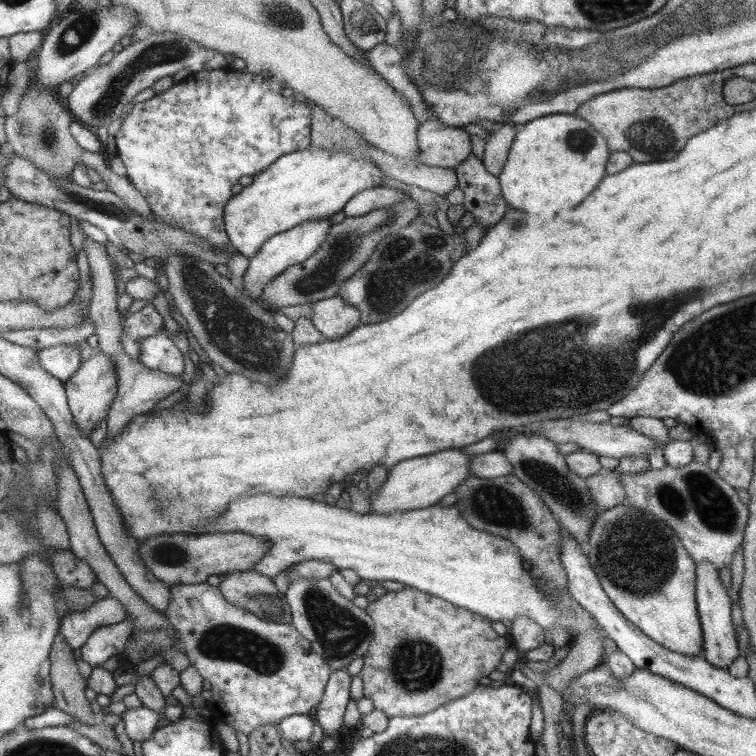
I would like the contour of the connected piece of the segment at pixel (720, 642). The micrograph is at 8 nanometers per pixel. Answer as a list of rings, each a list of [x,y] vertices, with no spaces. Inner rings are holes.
[[[712,562],[696,563],[696,603],[703,631],[703,658],[712,666],[728,669],[739,656],[738,641],[732,623],[732,600],[720,580],[719,571]]]

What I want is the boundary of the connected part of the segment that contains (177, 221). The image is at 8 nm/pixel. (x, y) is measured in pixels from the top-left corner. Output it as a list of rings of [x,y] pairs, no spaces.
[[[227,66],[218,70],[202,70],[191,73],[185,80],[173,84],[168,90],[156,93],[152,98],[144,102],[138,102],[130,106],[127,118],[124,119],[122,127],[118,130],[114,141],[117,143],[116,156],[122,159],[127,169],[127,178],[130,183],[148,200],[153,212],[168,226],[182,228],[192,234],[200,234],[200,239],[211,243],[216,249],[226,249],[231,246],[230,238],[224,229],[224,206],[234,196],[232,186],[239,184],[240,178],[244,176],[254,177],[260,172],[268,169],[268,166],[283,154],[307,150],[311,146],[311,106],[306,102],[296,101],[294,93],[288,92],[281,82],[275,78],[266,79],[262,75],[252,74],[245,70],[236,70]]]

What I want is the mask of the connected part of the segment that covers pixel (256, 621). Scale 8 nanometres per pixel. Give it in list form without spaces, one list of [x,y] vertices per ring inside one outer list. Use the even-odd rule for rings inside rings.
[[[207,582],[172,585],[170,590],[171,600],[164,614],[180,635],[178,646],[188,656],[191,666],[203,676],[203,680],[210,682],[212,699],[209,707],[224,716],[224,723],[249,737],[264,724],[278,726],[292,714],[314,712],[332,671],[320,654],[312,650],[310,641],[304,639],[291,623],[265,622],[251,611],[227,602],[219,588]]]

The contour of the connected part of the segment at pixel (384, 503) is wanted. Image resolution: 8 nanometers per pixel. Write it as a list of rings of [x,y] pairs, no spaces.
[[[446,449],[426,456],[410,458],[396,463],[388,472],[388,478],[376,494],[369,494],[372,513],[392,513],[414,508],[426,508],[440,503],[446,494],[470,476],[470,455],[460,449]]]

